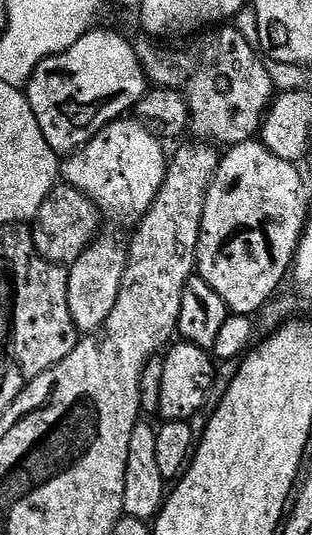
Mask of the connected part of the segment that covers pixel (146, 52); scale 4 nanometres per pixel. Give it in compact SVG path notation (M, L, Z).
M215 27L195 40L199 39L187 50L158 49L155 45L140 44L137 52L148 82L183 94L187 101L189 129L199 136L196 138L223 147L252 140L262 130L263 119L277 97L264 58L235 27Z

